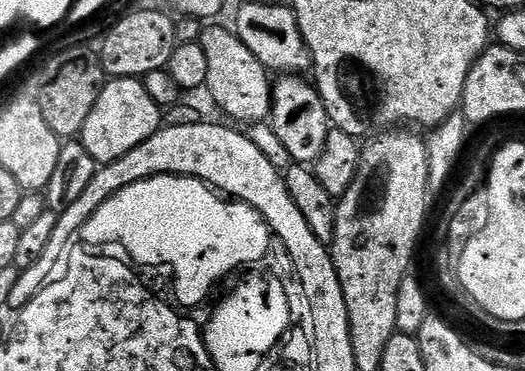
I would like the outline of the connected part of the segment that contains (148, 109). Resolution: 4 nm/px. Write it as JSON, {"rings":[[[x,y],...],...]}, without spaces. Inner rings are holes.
{"rings":[[[108,79],[101,90],[101,98],[97,98],[97,106],[93,106],[93,114],[89,114],[85,122],[81,142],[95,159],[96,165],[102,166],[121,158],[121,154],[129,154],[133,146],[141,146],[145,138],[158,132],[164,123],[162,115],[164,116],[164,113],[159,104],[149,98],[149,90],[145,90],[142,79]]]}

